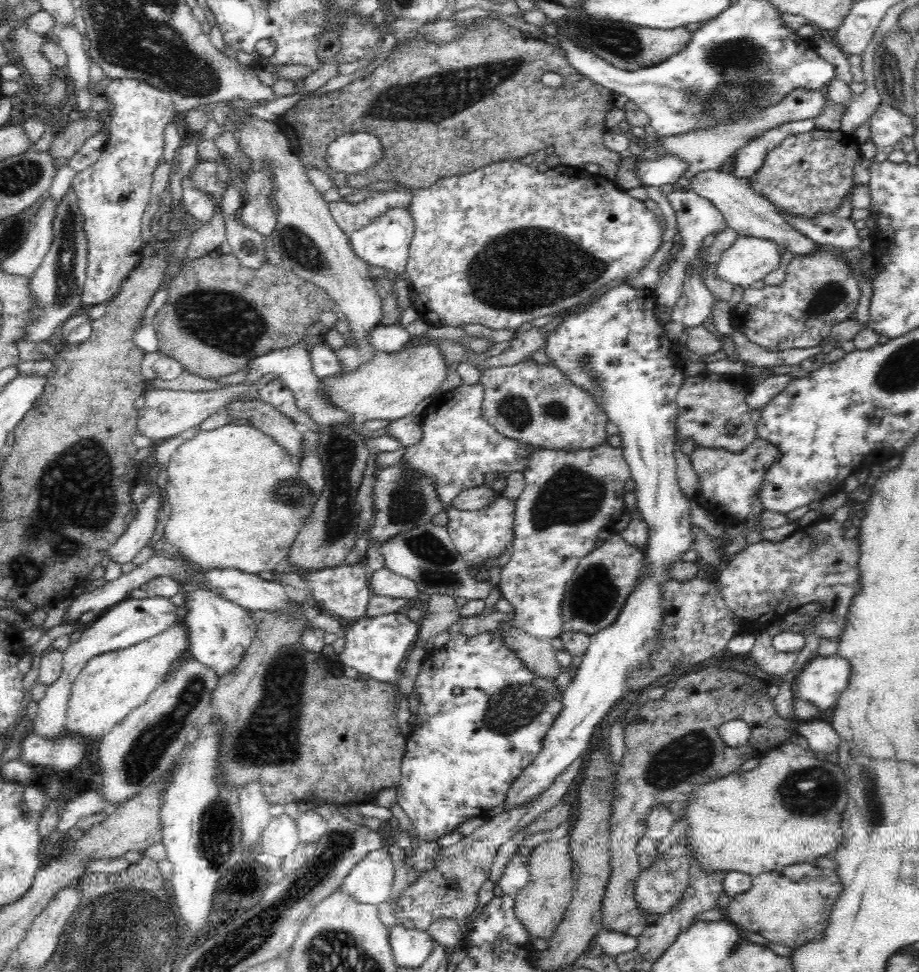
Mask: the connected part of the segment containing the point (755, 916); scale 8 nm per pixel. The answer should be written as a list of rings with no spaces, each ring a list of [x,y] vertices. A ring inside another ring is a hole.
[[[818,858],[785,867],[782,872],[766,872],[752,880],[750,890],[735,896],[726,909],[726,919],[744,932],[758,933],[770,943],[790,949],[820,942],[834,903],[841,895],[843,884],[838,879],[838,863],[832,858]]]

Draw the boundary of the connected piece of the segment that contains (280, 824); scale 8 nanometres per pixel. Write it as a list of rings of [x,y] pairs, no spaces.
[[[285,813],[272,817],[257,844],[262,852],[287,859],[300,844],[296,817]]]

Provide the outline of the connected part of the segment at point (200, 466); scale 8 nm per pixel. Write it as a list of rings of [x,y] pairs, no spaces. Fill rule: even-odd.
[[[226,424],[206,432],[194,432],[194,435],[186,439],[172,454],[166,474],[168,474],[164,488],[166,490],[166,498],[168,498],[165,502],[167,508],[167,523],[165,526],[166,546],[173,546],[173,549],[177,550],[185,560],[194,562],[205,571],[210,569],[236,569],[251,575],[256,575],[262,571],[274,572],[278,568],[276,564],[285,561],[286,554],[290,550],[290,544],[298,536],[302,525],[311,515],[314,505],[318,500],[318,494],[315,494],[300,478],[298,461],[294,460],[294,457],[282,445],[274,441],[272,437],[250,425]]]

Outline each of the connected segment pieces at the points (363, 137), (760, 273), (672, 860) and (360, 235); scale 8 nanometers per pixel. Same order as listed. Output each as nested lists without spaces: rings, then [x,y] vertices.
[[[364,132],[343,134],[330,143],[327,163],[332,170],[357,173],[373,167],[382,158],[382,145],[378,137]]]
[[[737,237],[720,260],[712,266],[712,273],[732,285],[750,287],[780,264],[781,255],[776,243],[752,237]]]
[[[682,841],[668,849],[649,868],[642,869],[634,882],[634,901],[646,916],[666,914],[680,902],[689,884],[690,864],[687,846]]]
[[[392,209],[383,217],[378,217],[376,221],[360,230],[354,231],[348,237],[352,253],[368,265],[390,268],[392,272],[396,272],[395,274],[405,273],[404,268],[406,268],[408,248],[410,240],[412,240],[412,230],[414,230],[412,226],[414,226],[414,223],[412,223],[409,209]]]

